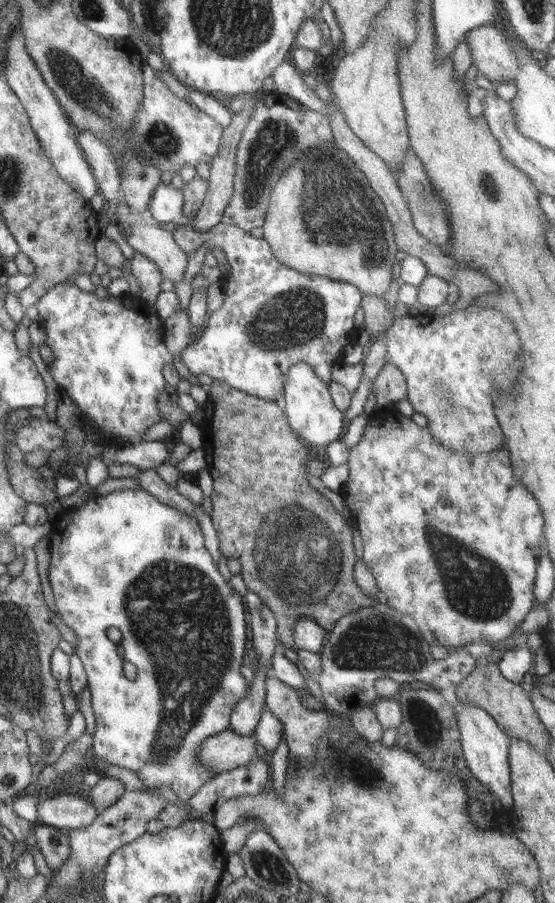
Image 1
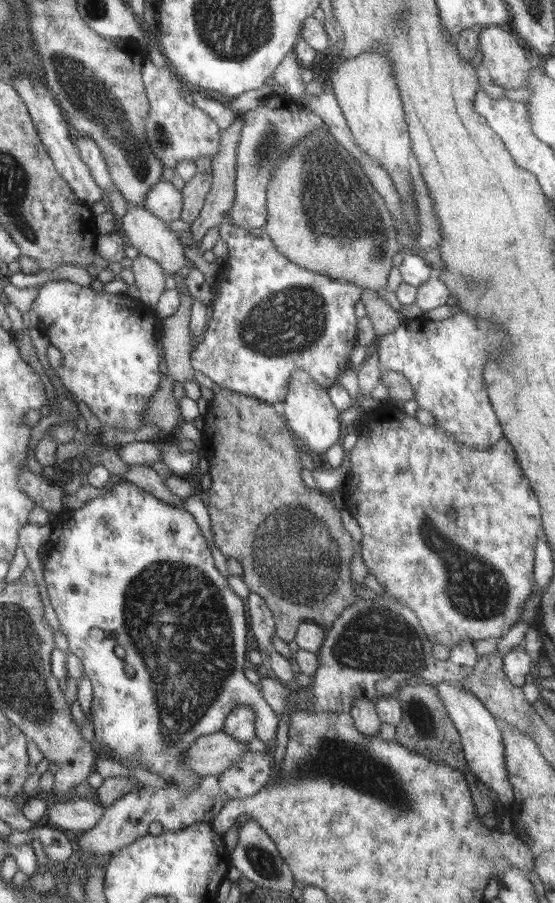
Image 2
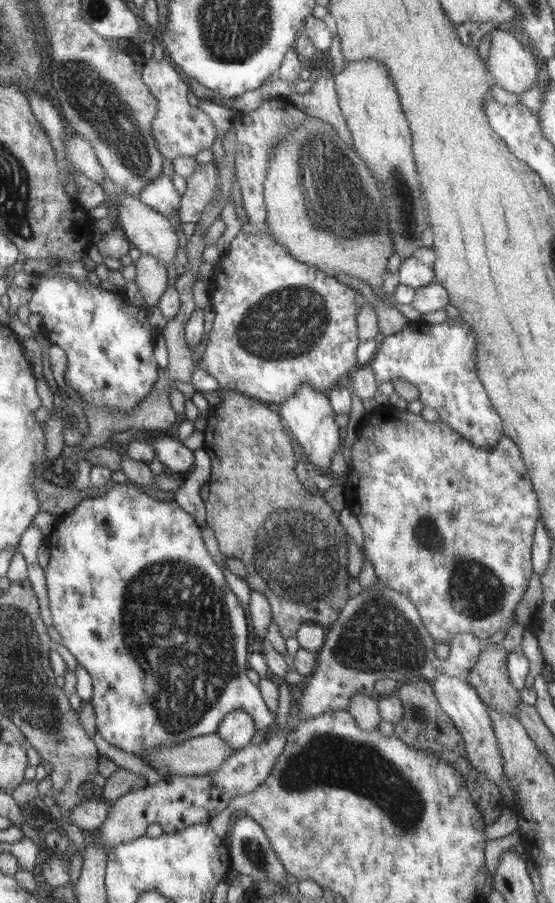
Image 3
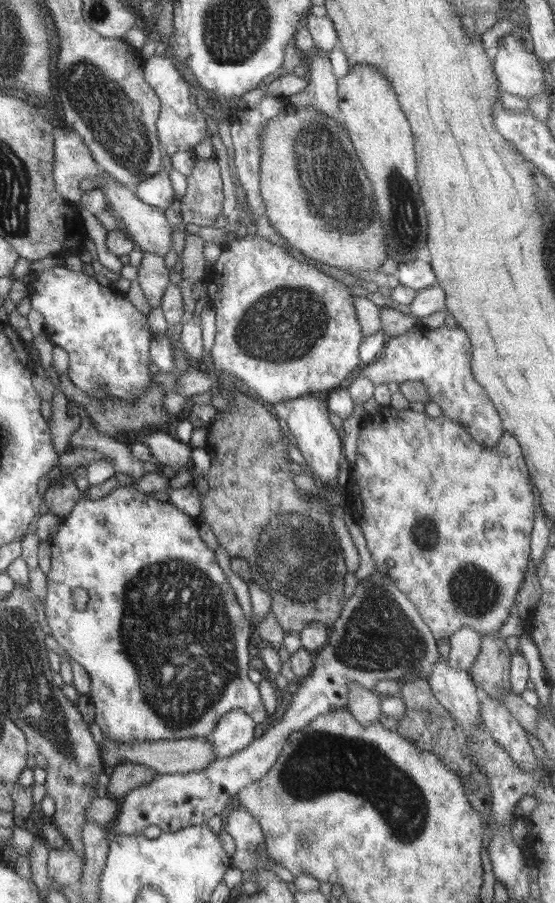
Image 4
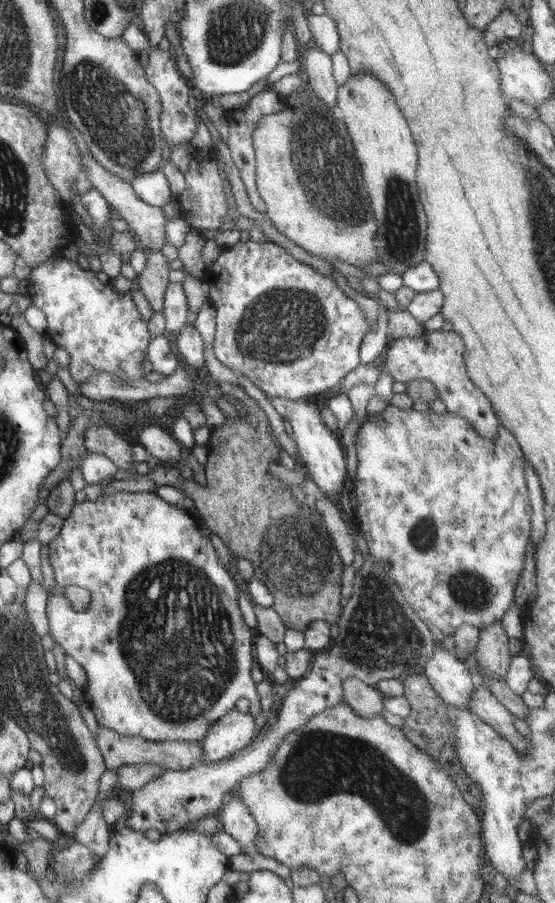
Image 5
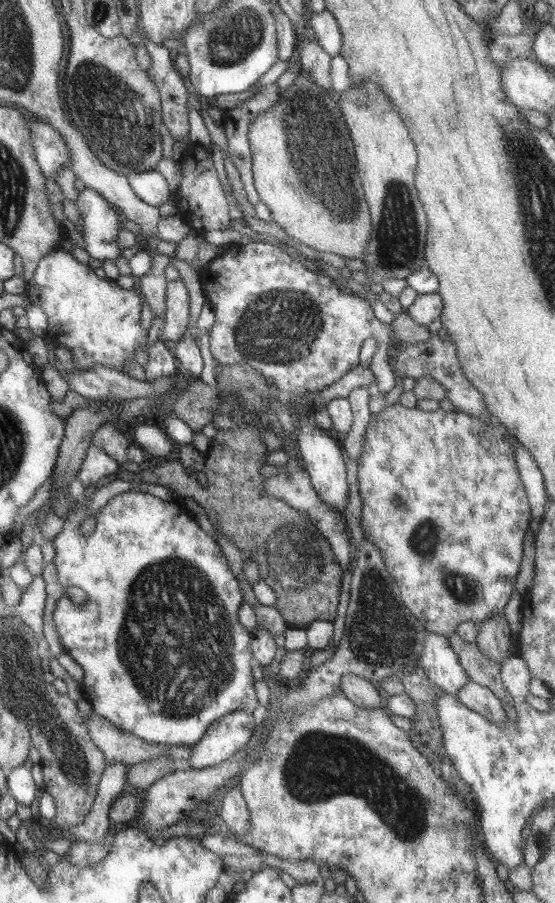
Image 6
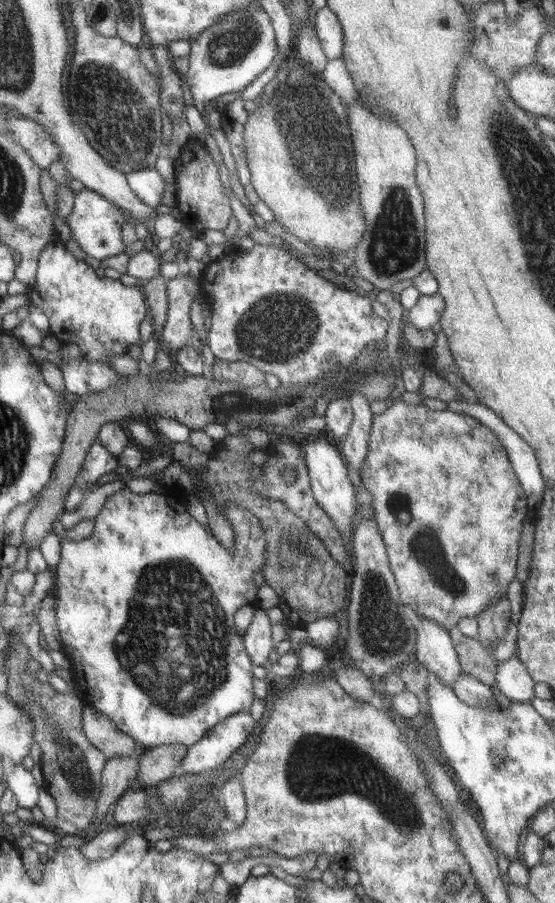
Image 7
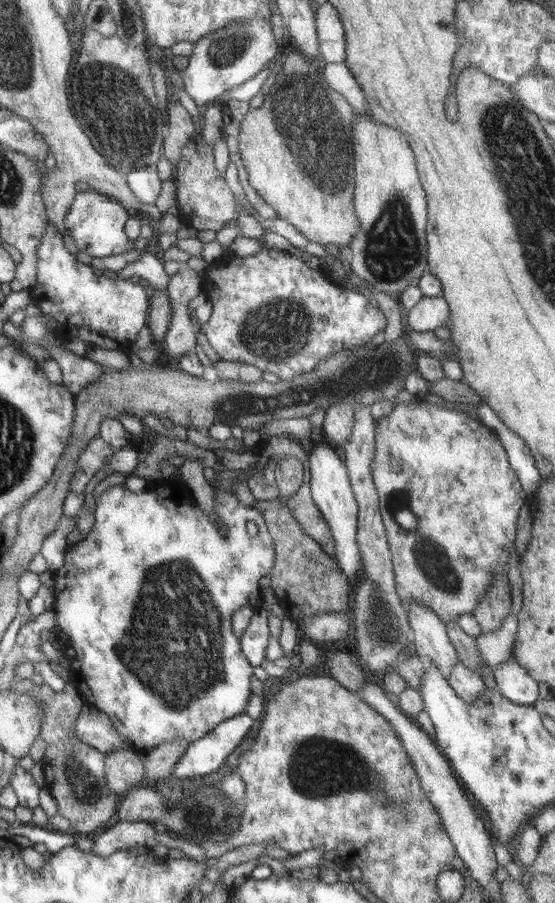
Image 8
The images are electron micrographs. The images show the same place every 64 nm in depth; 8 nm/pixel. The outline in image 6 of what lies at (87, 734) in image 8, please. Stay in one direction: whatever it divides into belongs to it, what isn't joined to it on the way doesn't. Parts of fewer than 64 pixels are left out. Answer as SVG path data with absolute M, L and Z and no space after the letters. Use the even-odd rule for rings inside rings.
M93 711L88 718L88 728L92 740L103 749L104 756L107 756L108 765L114 763L133 765L160 757L160 755L168 755L168 757L174 758L174 764L179 768L189 768L188 757L190 757L194 745L162 746L149 743L135 734L118 729L108 719L100 717Z

